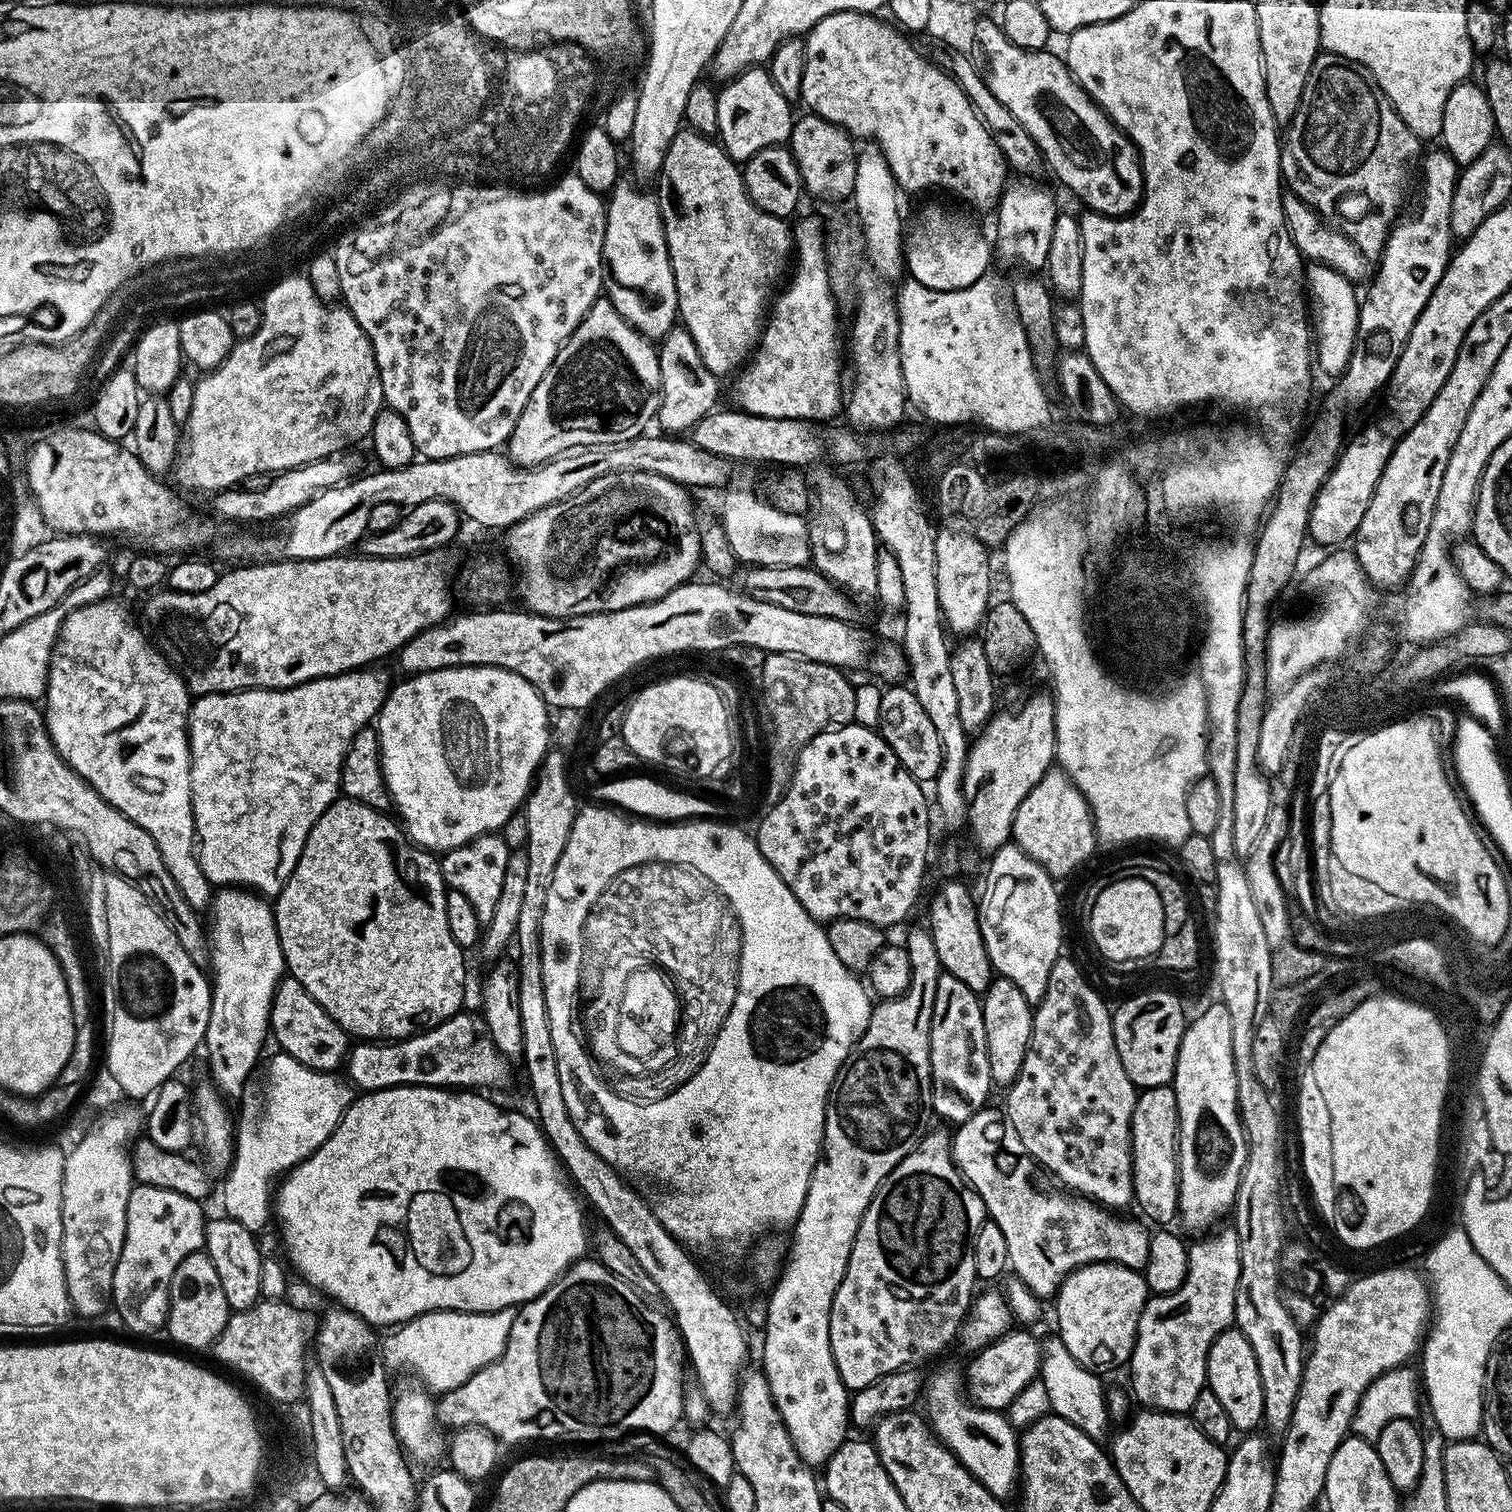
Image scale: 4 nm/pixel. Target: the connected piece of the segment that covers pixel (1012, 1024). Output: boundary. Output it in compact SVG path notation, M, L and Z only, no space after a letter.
M993 979L988 991L983 993L984 1025L986 1026L986 1050L990 1058L990 1074L993 1085L1011 1086L1022 1070L1028 1044L1032 1040L1033 1005L1022 990L1010 980Z

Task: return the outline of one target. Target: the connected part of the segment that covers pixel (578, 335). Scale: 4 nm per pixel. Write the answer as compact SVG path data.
M601 298L590 306L580 325L558 350L550 370L542 374L542 382L534 386L534 394L530 394L508 438L506 452L512 463L521 468L535 468L553 460L562 450L570 450L570 446L617 444L645 435L644 427L657 419L659 410L660 357L653 341L625 322L611 300Z

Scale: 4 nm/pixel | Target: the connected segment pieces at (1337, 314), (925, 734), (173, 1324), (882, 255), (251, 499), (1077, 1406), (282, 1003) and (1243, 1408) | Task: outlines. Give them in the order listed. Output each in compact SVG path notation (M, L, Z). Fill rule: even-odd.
M1313 263L1306 272L1306 288L1316 299L1314 308L1314 332L1318 339L1314 344L1314 356L1318 368L1329 372L1332 378L1339 377L1348 365L1355 344L1356 328L1359 326L1361 301L1356 298L1357 290L1347 277L1338 270L1322 263Z
M911 687L888 688L880 696L880 724L878 731L884 741L894 750L902 767L913 778L921 782L935 781L942 766L942 742L938 738L938 730L934 730L934 722L930 722L930 714L918 702Z
M207 1252L190 1254L174 1270L168 1287L168 1322L166 1333L176 1344L184 1348L208 1348L215 1345L230 1315L226 1294L222 1294L222 1282L218 1282L218 1270L210 1262Z
M859 141L856 147L855 190L852 202L858 214L857 221L862 229L862 242L865 246L865 257L883 279L891 280L905 269L904 262L904 225L900 218L898 206L900 187L893 172L886 162L885 155L875 141Z
M356 450L335 452L332 456L324 456L320 460L302 465L301 468L287 468L286 471L275 473L271 478L265 479L268 481L261 488L244 488L248 486L222 488L211 497L212 508L218 515L225 516L228 520L270 520L274 516L280 516L279 518L287 517L296 509L301 508L307 500L311 500L316 493L323 492L326 488L335 488L353 479L361 471L360 456L352 451Z
M1058 1336L1046 1340L1042 1346L1040 1375L1046 1388L1049 1409L1057 1416L1066 1418L1072 1425L1082 1429L1096 1443L1103 1440L1110 1417L1106 1406L1106 1388L1095 1371L1084 1367L1068 1352Z
M285 975L272 994L272 1009L268 1019L271 1035L276 1036L279 1051L320 1072L336 1070L345 1063L350 1051L350 1037L344 1029L310 998L310 994L292 976Z
M1239 1327L1227 1328L1210 1346L1206 1384L1218 1394L1218 1402L1222 1402L1222 1410L1226 1410L1229 1425L1235 1431L1237 1428L1240 1434L1248 1434L1261 1427L1264 1419L1262 1378L1254 1350Z

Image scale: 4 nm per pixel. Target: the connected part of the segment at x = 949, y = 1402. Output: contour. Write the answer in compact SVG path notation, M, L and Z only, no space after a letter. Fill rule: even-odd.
M944 1368L941 1372L936 1372L926 1384L926 1396L928 1392L928 1412L927 1419L932 1425L933 1432L940 1438L940 1443L948 1448L959 1458L967 1472L980 1484L984 1489L995 1496L997 1500L1007 1501L1007 1496L1017 1491L1018 1473L1020 1470L1020 1445L1018 1443L1018 1432L1013 1425L1009 1424L1007 1417L997 1409L982 1408L973 1403L966 1395L965 1389L961 1387L962 1372L956 1368Z

